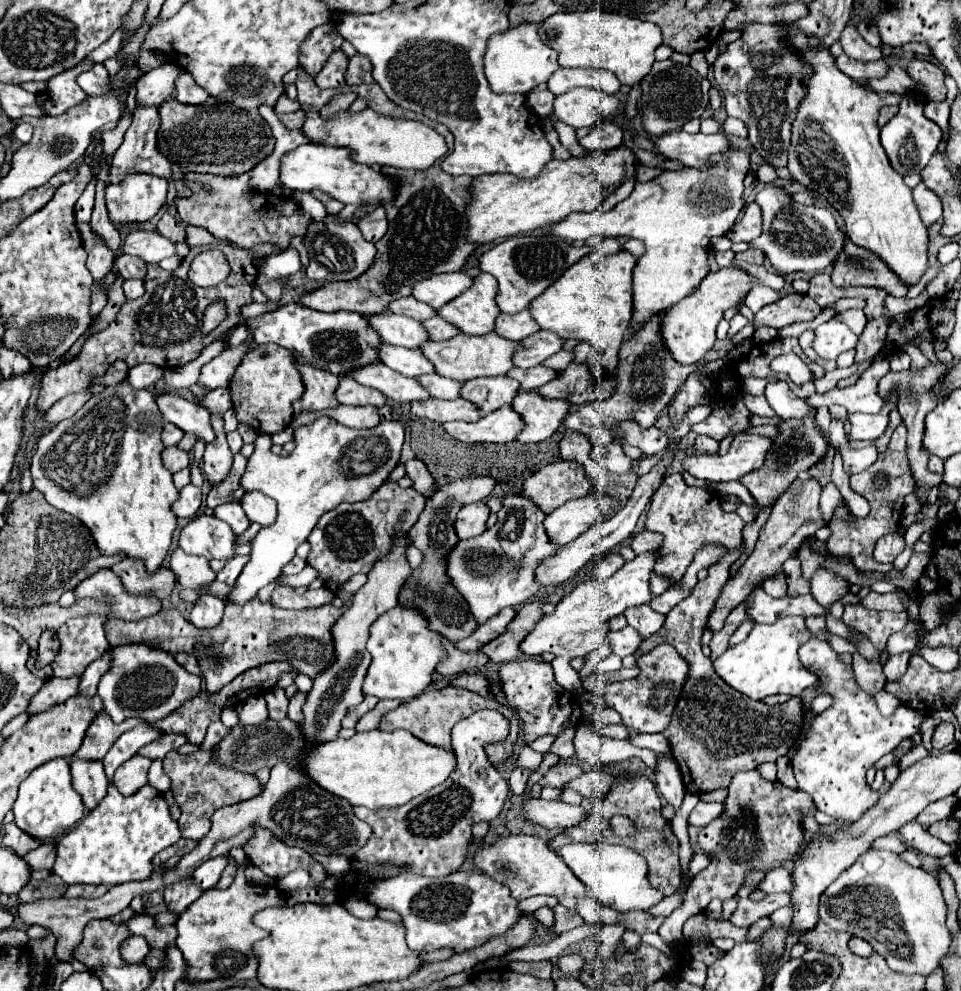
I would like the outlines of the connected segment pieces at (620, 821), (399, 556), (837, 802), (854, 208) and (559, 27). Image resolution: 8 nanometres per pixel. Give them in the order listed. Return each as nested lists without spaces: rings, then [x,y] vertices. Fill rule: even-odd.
[[[613,816],[609,820],[609,828],[617,836],[635,836],[637,834],[637,826],[629,820],[629,816]]]
[[[401,532],[401,534],[393,536],[393,548],[389,550],[389,554],[385,554],[381,560],[377,560],[377,564],[367,574],[367,578],[369,578],[367,584],[361,590],[357,590],[357,594],[353,596],[353,606],[333,626],[337,660],[331,668],[327,668],[323,674],[319,674],[313,680],[313,688],[307,694],[307,702],[303,706],[305,722],[301,724],[301,730],[307,736],[307,740],[325,742],[325,740],[337,738],[337,734],[341,730],[341,720],[343,720],[347,708],[363,702],[361,686],[365,680],[365,672],[371,664],[371,654],[365,648],[365,642],[369,638],[369,626],[383,612],[391,610],[397,604],[397,596],[399,596],[401,588],[409,582],[409,572],[413,572],[413,568],[407,562],[407,548],[411,544],[413,544],[413,540],[411,540],[409,532]]]
[[[823,634],[811,636],[811,640],[799,648],[799,660],[819,676],[819,690],[831,694],[835,700],[831,708],[813,720],[811,728],[791,754],[791,762],[795,758],[793,772],[797,778],[797,788],[813,798],[817,810],[833,816],[839,822],[843,820],[851,824],[853,820],[861,820],[861,814],[877,804],[877,794],[865,782],[865,772],[881,756],[889,754],[903,738],[917,734],[923,716],[903,704],[891,718],[881,716],[873,696],[857,686],[851,666],[837,660],[837,654],[827,644]]]
[[[799,28],[789,30],[787,46],[793,48],[793,52],[797,52],[801,60],[811,68],[811,74],[803,78],[807,94],[801,100],[801,108],[797,108],[797,116],[791,132],[789,164],[787,164],[791,176],[797,180],[797,174],[807,174],[809,186],[817,194],[825,196],[825,200],[843,214],[847,236],[857,246],[863,246],[875,252],[879,258],[883,258],[887,266],[903,282],[917,284],[923,272],[927,270],[927,228],[919,218],[919,212],[911,196],[911,188],[903,184],[903,176],[899,176],[899,172],[893,172],[893,166],[889,164],[885,150],[881,148],[879,126],[877,126],[881,106],[899,105],[902,96],[888,93],[886,97],[880,98],[871,88],[863,88],[857,80],[845,76],[837,68],[835,56],[831,54],[829,48],[825,48],[825,44],[811,46],[809,36],[805,32],[799,32]]]
[[[599,10],[553,14],[539,26],[539,36],[545,44],[559,52],[559,66],[605,68],[611,70],[621,84],[629,86],[646,76],[644,70],[651,70],[651,64],[655,62],[653,52],[663,44],[663,36],[657,24]]]

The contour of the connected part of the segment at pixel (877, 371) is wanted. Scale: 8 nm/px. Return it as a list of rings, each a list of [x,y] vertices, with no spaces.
[[[879,356],[875,360],[875,364],[867,370],[867,374],[857,380],[855,386],[833,388],[825,394],[813,394],[811,398],[807,398],[807,402],[817,408],[841,404],[847,408],[849,414],[853,414],[853,412],[869,412],[869,414],[879,412],[884,406],[884,401],[877,394],[877,382],[881,376],[885,376],[889,372],[889,360],[891,360],[891,356]]]

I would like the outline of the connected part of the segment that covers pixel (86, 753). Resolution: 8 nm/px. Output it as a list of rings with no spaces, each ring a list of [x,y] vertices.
[[[99,712],[99,716],[91,722],[91,726],[85,734],[85,740],[83,740],[83,744],[75,756],[83,758],[83,760],[103,760],[103,756],[109,752],[113,742],[123,732],[127,732],[139,724],[147,724],[147,722],[137,720],[137,718],[129,718],[121,724],[113,724],[113,720],[107,712]]]

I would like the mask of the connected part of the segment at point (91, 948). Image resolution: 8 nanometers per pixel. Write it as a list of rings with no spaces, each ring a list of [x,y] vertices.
[[[91,920],[85,926],[83,940],[73,950],[73,958],[87,964],[89,968],[97,966],[125,966],[119,946],[131,936],[125,924],[113,924],[109,920]]]

